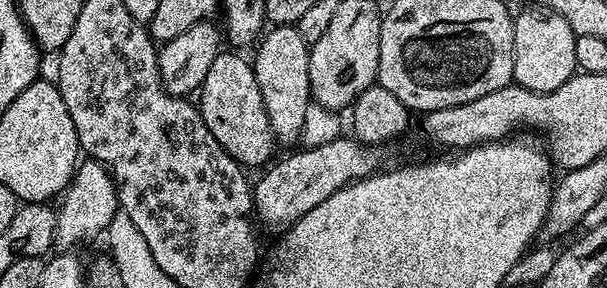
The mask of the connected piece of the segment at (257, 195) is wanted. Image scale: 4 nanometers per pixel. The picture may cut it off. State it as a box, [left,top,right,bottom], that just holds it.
[252,134,383,234]

